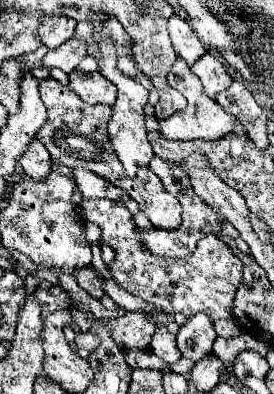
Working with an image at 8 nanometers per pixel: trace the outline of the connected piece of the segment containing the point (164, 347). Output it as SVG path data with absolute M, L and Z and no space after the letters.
M159 327L151 339L151 351L161 357L165 363L177 363L181 359L181 353L177 351L175 345L175 335L167 333L163 327Z

